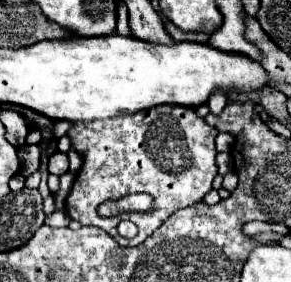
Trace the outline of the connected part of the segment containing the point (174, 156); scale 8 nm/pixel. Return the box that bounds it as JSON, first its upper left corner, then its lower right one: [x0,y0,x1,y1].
[65,105,217,247]

